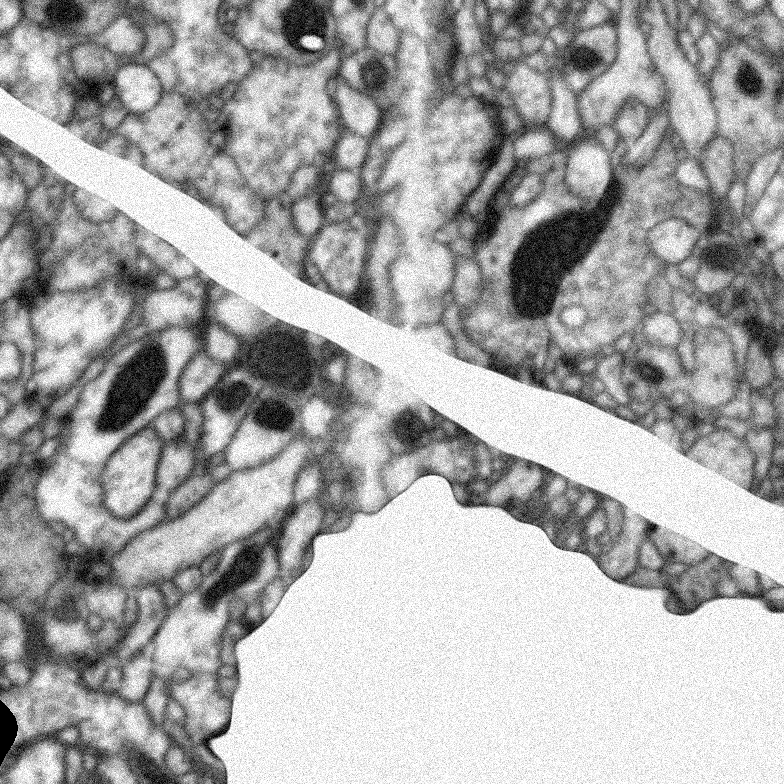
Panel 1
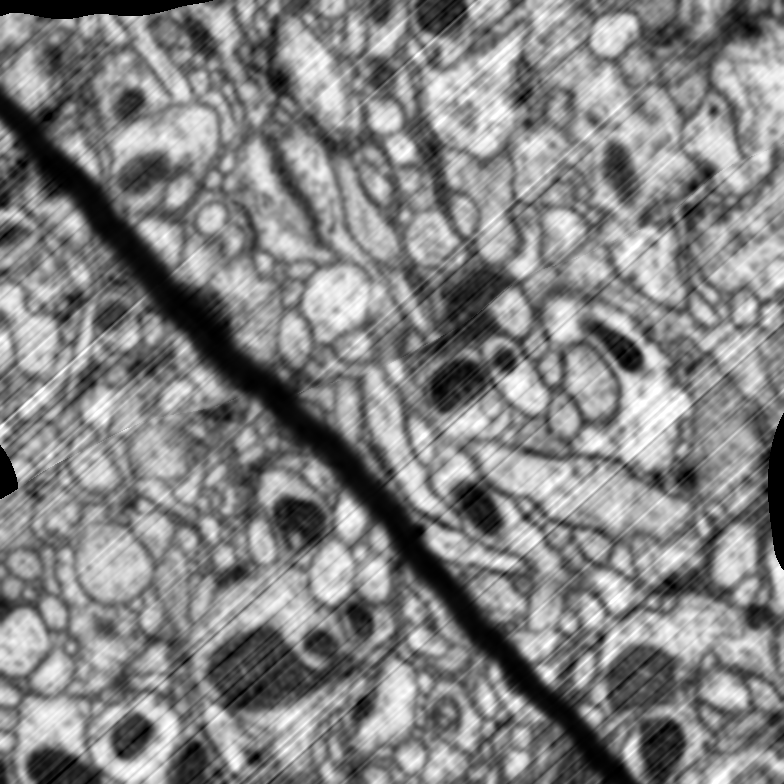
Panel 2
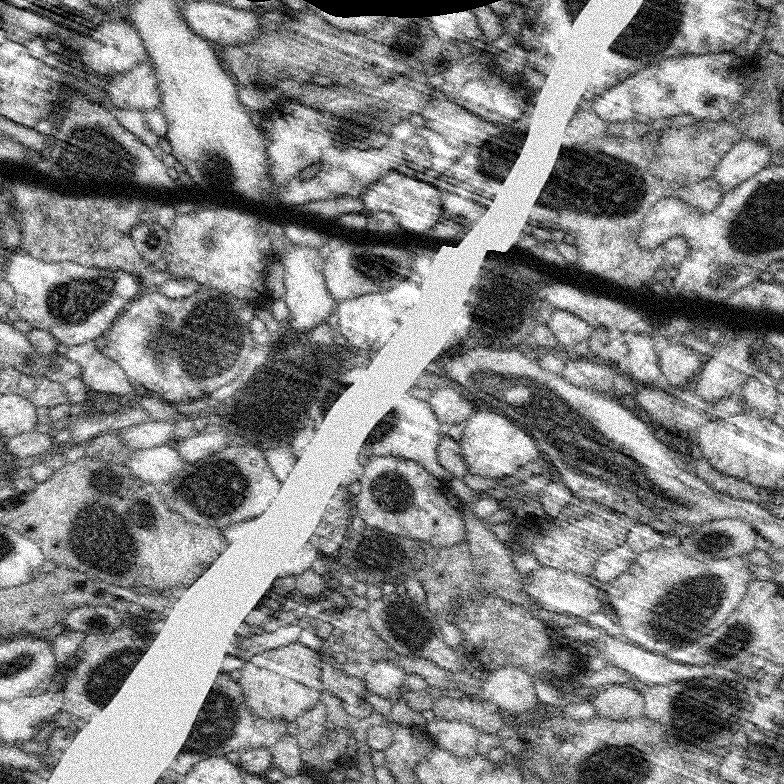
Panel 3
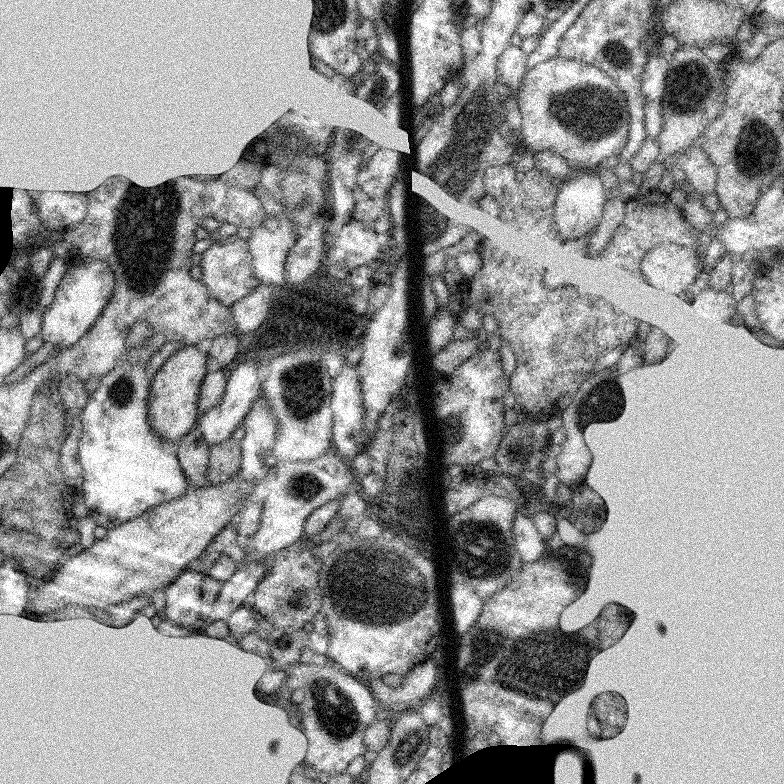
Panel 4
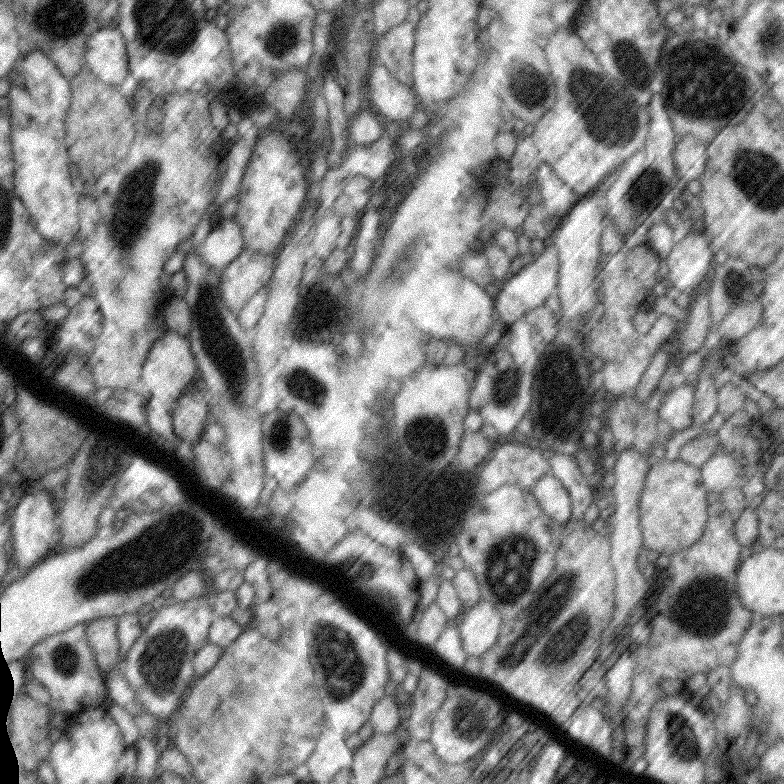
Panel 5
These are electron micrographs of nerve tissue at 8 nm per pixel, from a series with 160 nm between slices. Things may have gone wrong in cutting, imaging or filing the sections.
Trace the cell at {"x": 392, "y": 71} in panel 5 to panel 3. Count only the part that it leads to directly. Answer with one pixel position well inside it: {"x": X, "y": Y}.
{"x": 760, "y": 395}

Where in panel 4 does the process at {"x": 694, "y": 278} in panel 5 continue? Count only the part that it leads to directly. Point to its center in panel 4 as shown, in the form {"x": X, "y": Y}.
{"x": 670, "y": 268}

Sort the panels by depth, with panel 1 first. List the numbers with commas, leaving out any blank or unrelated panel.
1, 2, 4, 3, 5

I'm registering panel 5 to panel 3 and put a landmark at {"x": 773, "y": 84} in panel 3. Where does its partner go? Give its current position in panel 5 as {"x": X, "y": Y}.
{"x": 33, "y": 47}

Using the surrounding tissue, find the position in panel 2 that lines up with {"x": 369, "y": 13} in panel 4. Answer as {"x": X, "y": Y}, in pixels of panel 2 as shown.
{"x": 398, "y": 21}

